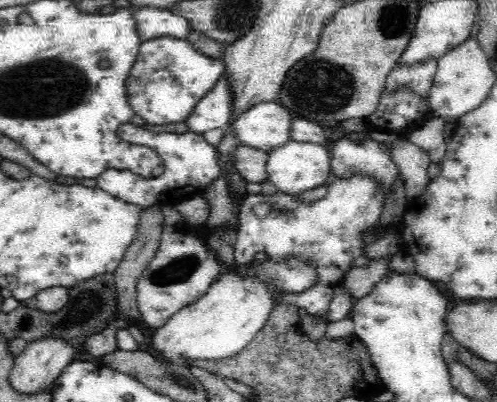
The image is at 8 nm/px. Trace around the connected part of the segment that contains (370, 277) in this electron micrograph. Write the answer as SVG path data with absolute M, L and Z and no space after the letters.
M391 258L387 262L371 260L367 268L351 268L341 280L341 290L351 294L355 300L367 296L373 290L373 286L377 286L377 282L389 272L389 262Z

